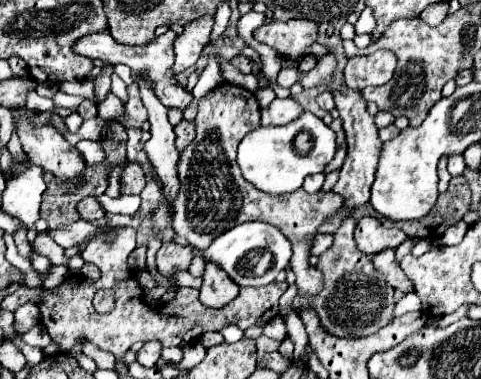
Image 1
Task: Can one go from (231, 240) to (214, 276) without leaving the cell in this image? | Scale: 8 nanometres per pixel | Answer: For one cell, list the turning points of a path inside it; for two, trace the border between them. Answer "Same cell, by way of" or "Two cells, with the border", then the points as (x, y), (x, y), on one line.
Two cells, with the border (206, 261), (212, 260), (214, 263), (217, 263), (220, 267), (223, 267), (224, 271), (240, 287)

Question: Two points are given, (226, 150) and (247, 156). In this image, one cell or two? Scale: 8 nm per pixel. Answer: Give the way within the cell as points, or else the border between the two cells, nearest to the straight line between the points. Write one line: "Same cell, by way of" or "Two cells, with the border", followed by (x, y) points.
Two cells, with the border (261, 126), (255, 131), (250, 131), (238, 145), (237, 162), (240, 171), (244, 179), (252, 183), (260, 191), (265, 191), (270, 195), (288, 193)

